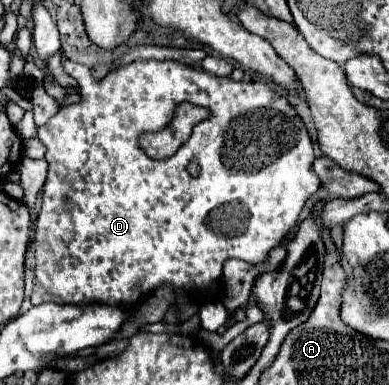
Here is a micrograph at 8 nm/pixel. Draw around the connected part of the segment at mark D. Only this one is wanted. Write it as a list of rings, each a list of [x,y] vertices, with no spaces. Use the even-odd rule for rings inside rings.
[[[66,61],[64,69],[66,69],[66,73],[70,73],[78,81],[82,101],[76,105],[60,107],[60,111],[46,125],[38,127],[38,139],[46,145],[44,159],[48,161],[48,179],[44,183],[44,201],[42,201],[42,209],[36,217],[36,229],[34,229],[34,233],[36,233],[34,235],[36,267],[34,267],[34,291],[30,295],[32,305],[52,301],[52,303],[62,303],[62,305],[110,305],[110,307],[130,309],[134,303],[138,303],[138,299],[142,299],[144,295],[148,295],[150,291],[158,289],[162,285],[172,287],[174,299],[178,299],[178,295],[182,291],[190,291],[190,293],[206,291],[206,289],[214,287],[216,283],[218,283],[218,293],[220,293],[224,261],[242,259],[250,265],[264,263],[268,259],[270,251],[274,247],[282,245],[284,237],[294,227],[306,199],[310,195],[314,195],[320,187],[320,181],[318,181],[316,173],[312,171],[314,151],[312,151],[312,141],[306,133],[304,123],[300,121],[300,117],[296,115],[296,111],[288,103],[288,99],[274,93],[262,81],[240,81],[240,83],[236,83],[230,77],[216,77],[216,75],[186,67],[186,65],[176,63],[176,61],[134,61],[126,67],[118,67],[118,69],[110,71],[104,79],[96,79],[92,75],[92,69],[88,69],[80,63],[74,63],[74,61]],[[182,101],[208,107],[212,111],[212,117],[198,123],[194,127],[190,139],[186,141],[186,145],[182,145],[176,151],[176,155],[172,155],[170,159],[154,161],[154,159],[146,157],[146,153],[138,145],[138,135],[144,131],[164,129],[166,123],[170,123],[170,119],[172,119],[174,107]],[[190,163],[200,165],[198,177],[192,177],[188,173]]]

